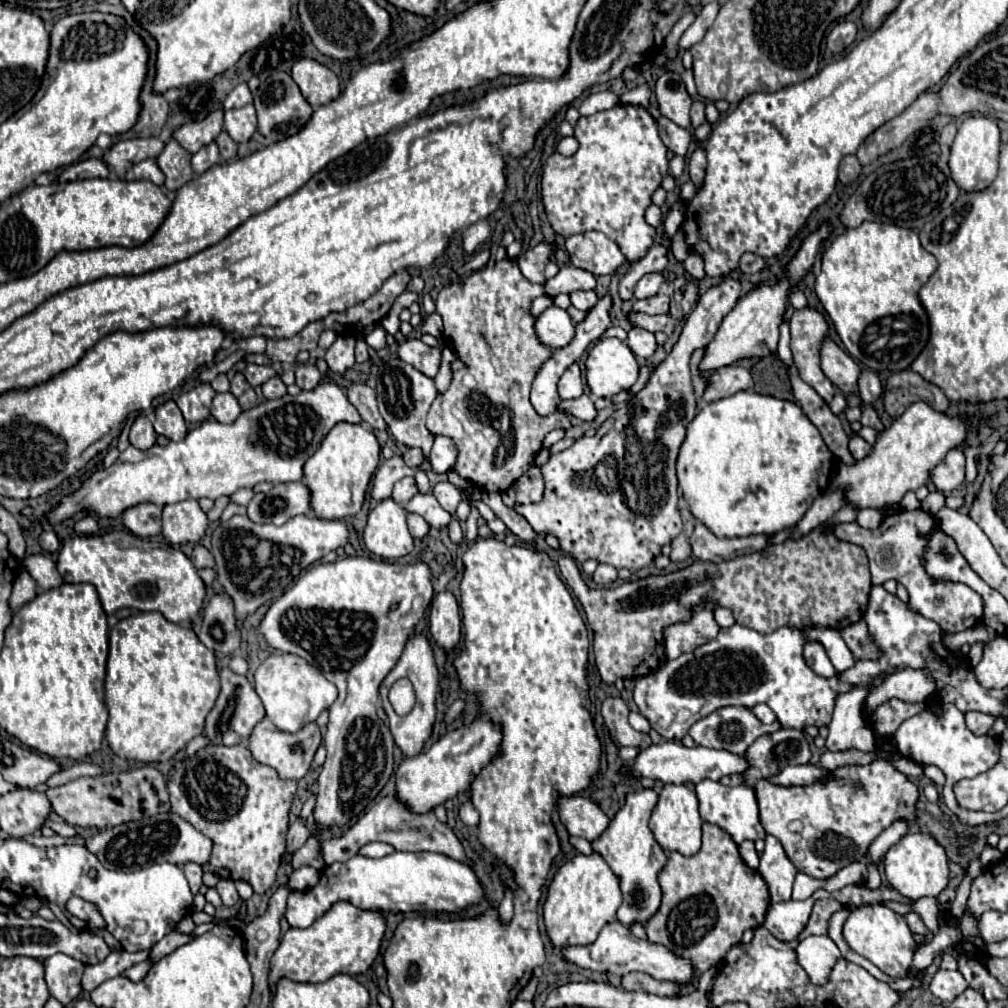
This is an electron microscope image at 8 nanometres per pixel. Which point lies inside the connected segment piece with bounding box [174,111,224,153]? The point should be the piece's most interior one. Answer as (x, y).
(192, 136)

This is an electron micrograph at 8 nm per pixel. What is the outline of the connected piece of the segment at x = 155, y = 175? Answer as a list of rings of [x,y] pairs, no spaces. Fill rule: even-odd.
[[[146,159],[146,161],[140,161],[136,163],[128,173],[126,173],[126,179],[128,181],[134,181],[134,179],[148,179],[156,185],[162,185],[164,183],[164,173],[158,169],[156,161],[154,159]]]

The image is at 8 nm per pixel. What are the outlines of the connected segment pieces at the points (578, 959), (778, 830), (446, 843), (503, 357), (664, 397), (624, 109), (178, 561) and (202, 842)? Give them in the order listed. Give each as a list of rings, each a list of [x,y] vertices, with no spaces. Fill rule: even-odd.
[[[614,921],[608,923],[598,939],[588,945],[588,947],[566,947],[562,949],[568,961],[572,961],[580,969],[592,969],[592,971],[602,971],[602,973],[612,973],[612,975],[626,975],[632,971],[642,971],[652,975],[658,981],[672,981],[676,985],[694,985],[696,983],[696,973],[694,973],[694,963],[690,959],[684,959],[676,955],[674,951],[668,951],[668,947],[658,945],[658,943],[648,943],[646,939],[638,939],[632,935],[630,927],[624,927],[622,923]]]
[[[878,759],[866,767],[842,767],[834,771],[834,779],[826,783],[816,783],[810,787],[778,787],[768,783],[766,779],[756,781],[754,785],[758,807],[760,807],[760,823],[768,835],[774,835],[794,867],[800,873],[806,873],[810,877],[830,877],[838,869],[846,867],[852,861],[862,861],[868,853],[870,843],[896,819],[912,819],[914,817],[914,805],[918,799],[918,789],[912,785],[904,773],[900,773],[892,761]],[[798,821],[802,825],[800,831],[792,831],[790,825]]]
[[[386,795],[382,797],[366,815],[362,815],[346,833],[342,833],[340,837],[332,837],[328,841],[322,841],[320,849],[322,849],[322,859],[328,865],[336,863],[336,861],[346,861],[354,855],[358,855],[360,847],[364,847],[366,843],[372,841],[382,841],[392,845],[396,851],[432,851],[432,853],[440,853],[446,855],[450,859],[456,861],[464,861],[464,849],[458,841],[458,837],[454,835],[454,831],[438,821],[438,817],[434,815],[434,811],[428,813],[414,813],[404,801],[400,801],[396,795]]]
[[[502,259],[492,267],[474,271],[462,281],[446,285],[436,299],[436,313],[440,313],[444,321],[442,335],[464,363],[464,369],[452,375],[448,391],[436,397],[432,403],[426,427],[432,435],[446,435],[454,439],[458,447],[454,471],[458,471],[464,479],[472,481],[482,491],[506,491],[534,463],[546,433],[552,429],[568,431],[572,427],[567,414],[563,412],[556,411],[548,417],[540,417],[528,399],[536,371],[540,371],[540,367],[548,361],[548,355],[552,355],[552,349],[544,347],[544,343],[536,339],[536,317],[530,313],[532,301],[542,293],[544,287],[528,283],[514,259]]]
[[[730,271],[722,283],[704,291],[698,305],[686,319],[678,343],[672,347],[670,355],[656,367],[654,379],[642,389],[642,399],[634,397],[626,407],[618,409],[592,439],[578,439],[566,451],[552,455],[548,463],[541,467],[545,481],[544,501],[538,505],[514,505],[516,513],[526,517],[532,529],[540,535],[552,533],[560,539],[560,547],[566,555],[572,555],[578,563],[586,559],[598,559],[600,563],[614,565],[616,569],[638,571],[658,557],[660,549],[670,543],[682,531],[682,519],[678,513],[678,479],[676,479],[676,459],[680,445],[686,437],[686,425],[696,415],[696,395],[690,377],[690,355],[696,347],[706,347],[714,337],[722,317],[734,307],[742,291],[740,271]],[[602,463],[602,473],[596,467]]]
[[[620,103],[608,111],[600,111],[590,117],[580,117],[574,137],[580,141],[580,149],[572,157],[554,153],[544,165],[542,201],[550,225],[562,237],[570,237],[574,233],[584,231],[602,231],[620,245],[628,261],[644,257],[656,237],[656,229],[644,221],[644,211],[652,203],[650,197],[654,189],[660,187],[662,179],[668,173],[668,149],[664,147],[658,135],[658,123],[644,107]]]
[[[128,531],[72,537],[60,549],[58,573],[66,583],[92,583],[108,615],[122,607],[132,607],[140,611],[158,611],[172,623],[192,621],[206,595],[196,567],[180,549],[162,549],[150,539],[136,537]]]
[[[172,811],[130,821],[106,831],[98,831],[90,839],[86,839],[86,847],[110,871],[138,871],[164,861],[170,861],[174,865],[186,863],[206,865],[212,855],[212,841],[200,831],[196,831],[186,819]]]

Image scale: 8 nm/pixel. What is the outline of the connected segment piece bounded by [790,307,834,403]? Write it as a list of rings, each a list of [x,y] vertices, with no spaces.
[[[806,307],[802,311],[794,311],[794,317],[790,321],[790,333],[792,333],[790,349],[794,355],[794,363],[800,371],[800,377],[810,387],[814,387],[814,391],[826,403],[830,403],[834,397],[834,385],[822,373],[820,357],[818,357],[820,341],[826,335],[826,329],[828,325],[816,309]]]

